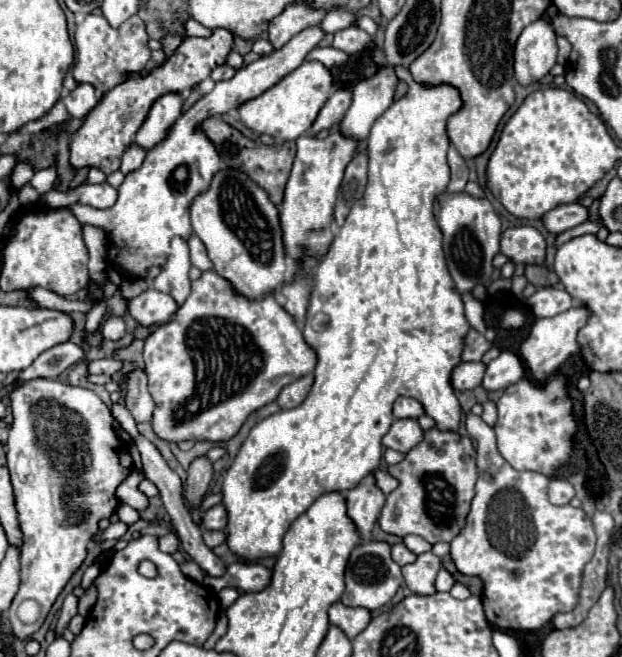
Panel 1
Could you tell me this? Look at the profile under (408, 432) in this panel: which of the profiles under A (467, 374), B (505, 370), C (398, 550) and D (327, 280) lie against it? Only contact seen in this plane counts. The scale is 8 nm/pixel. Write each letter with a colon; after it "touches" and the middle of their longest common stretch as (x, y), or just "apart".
A: apart
B: apart
C: apart
D: touches (385, 433)

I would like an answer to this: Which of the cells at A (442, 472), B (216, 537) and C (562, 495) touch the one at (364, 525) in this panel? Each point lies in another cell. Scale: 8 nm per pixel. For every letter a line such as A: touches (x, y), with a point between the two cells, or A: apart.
A: touches (380, 510)
B: apart
C: apart

